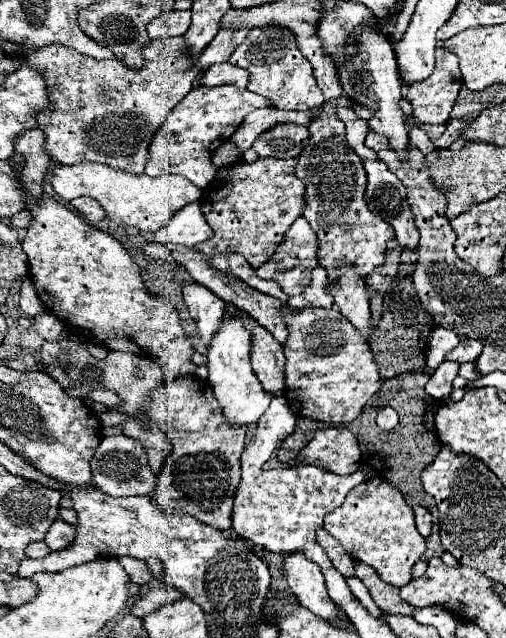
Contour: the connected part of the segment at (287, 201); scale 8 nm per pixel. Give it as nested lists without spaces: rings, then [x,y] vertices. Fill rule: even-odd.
[[[259,158],[255,162],[235,162],[217,170],[215,180],[203,190],[201,210],[209,222],[213,236],[199,244],[207,256],[217,254],[243,254],[253,268],[267,262],[281,244],[289,226],[303,216],[305,188],[295,176],[297,158]]]

